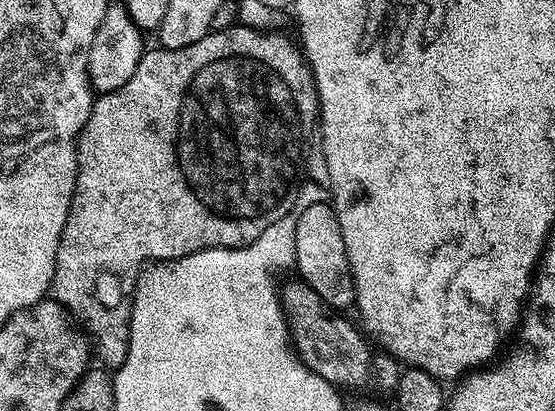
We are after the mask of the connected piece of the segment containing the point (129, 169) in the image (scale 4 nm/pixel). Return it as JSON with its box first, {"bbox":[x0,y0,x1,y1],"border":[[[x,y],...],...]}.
{"bbox":[50,24,319,368],"border":[[[234,24],[224,30],[212,29],[203,39],[185,48],[148,49],[137,64],[133,76],[129,76],[129,80],[125,80],[121,88],[108,94],[100,94],[92,101],[89,120],[79,133],[79,171],[69,216],[65,220],[65,228],[61,232],[57,248],[50,293],[54,301],[60,302],[68,314],[84,322],[82,325],[93,343],[94,353],[98,361],[100,358],[104,362],[100,362],[104,367],[117,368],[127,355],[127,337],[131,323],[129,299],[135,289],[135,279],[144,264],[170,262],[172,258],[183,258],[186,254],[211,250],[215,246],[250,246],[259,239],[261,232],[265,232],[265,228],[269,228],[269,224],[281,220],[281,216],[295,210],[297,192],[305,174],[304,161],[312,141],[311,133],[314,135],[317,130],[319,94],[315,91],[315,78],[311,75],[311,67],[307,65],[302,49],[294,41],[291,43],[285,35],[273,33],[266,29]]]}

